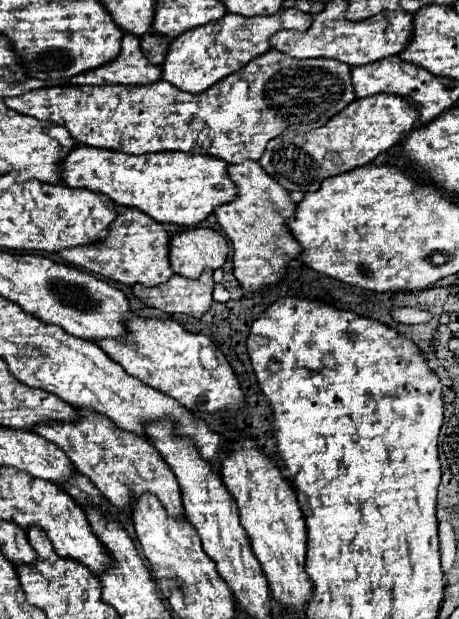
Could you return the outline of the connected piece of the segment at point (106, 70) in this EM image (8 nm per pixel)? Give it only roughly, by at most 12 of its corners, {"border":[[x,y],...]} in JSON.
{"border":[[125,33],[115,61],[71,77],[71,85],[151,85],[161,67]]}

